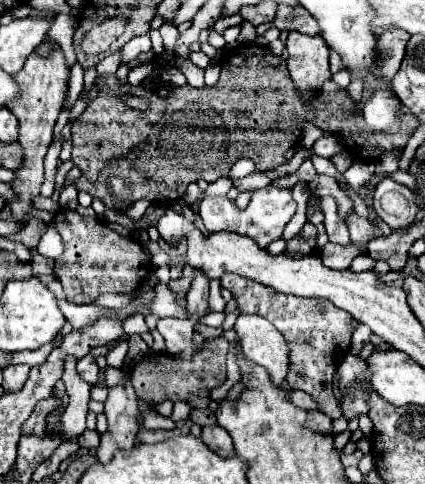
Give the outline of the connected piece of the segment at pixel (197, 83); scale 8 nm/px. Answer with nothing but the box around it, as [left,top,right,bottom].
[182,66,204,88]

